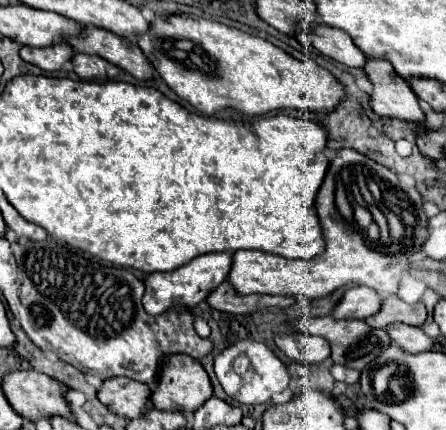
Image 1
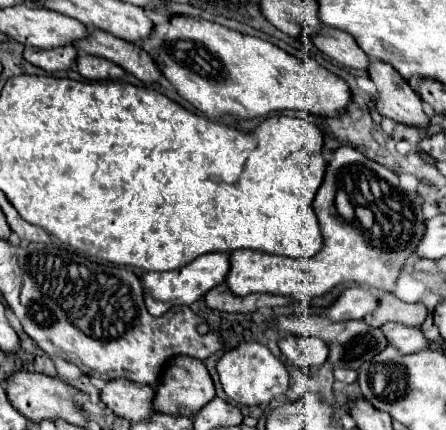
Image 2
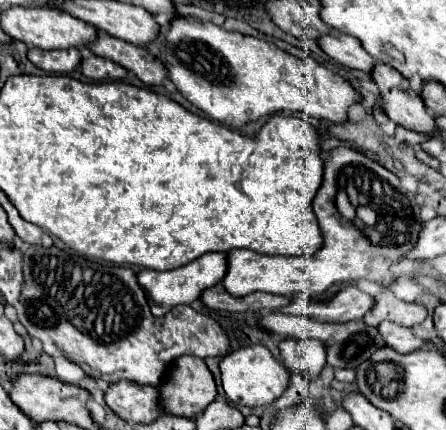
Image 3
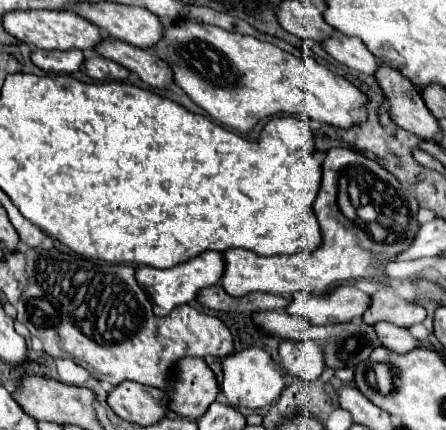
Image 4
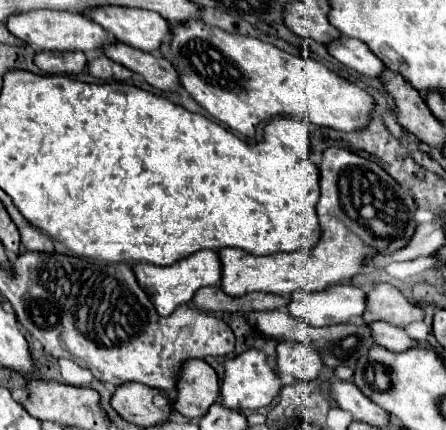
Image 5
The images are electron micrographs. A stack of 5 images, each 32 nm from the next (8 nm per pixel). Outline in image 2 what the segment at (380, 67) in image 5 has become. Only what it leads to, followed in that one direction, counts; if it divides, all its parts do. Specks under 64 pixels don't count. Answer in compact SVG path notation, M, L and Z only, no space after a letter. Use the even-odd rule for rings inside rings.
M324 28L320 36L308 36L318 50L322 50L326 56L334 58L338 64L346 68L356 68L356 70L368 70L370 58L362 48L356 44L356 40L340 30L334 28Z

